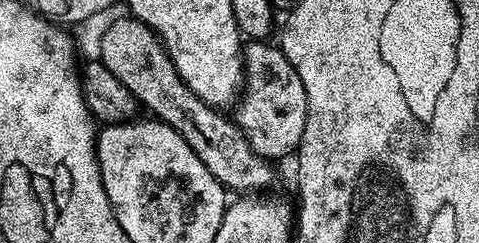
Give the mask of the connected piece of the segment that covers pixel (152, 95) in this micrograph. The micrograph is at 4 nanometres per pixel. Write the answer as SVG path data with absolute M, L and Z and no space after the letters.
M124 16L124 18L117 19L116 22L109 23L104 28L103 35L99 38L99 54L97 54L97 58L105 68L109 68L109 72L113 72L113 76L117 76L117 80L121 80L121 84L125 84L125 88L134 96L136 103L142 109L143 106L147 109L144 111L150 112L160 122L173 127L180 134L185 140L185 144L189 144L189 148L193 148L193 152L197 152L201 164L205 164L205 168L209 168L209 172L213 172L215 179L224 188L231 192L234 192L234 190L239 190L235 192L266 191L263 189L275 178L275 170L271 167L274 165L257 152L253 152L249 140L245 140L243 129L232 121L228 115L227 119L223 115L226 113L220 112L214 106L206 106L190 90L185 84L185 80L181 80L169 52L163 47L163 42L147 25L130 16Z

